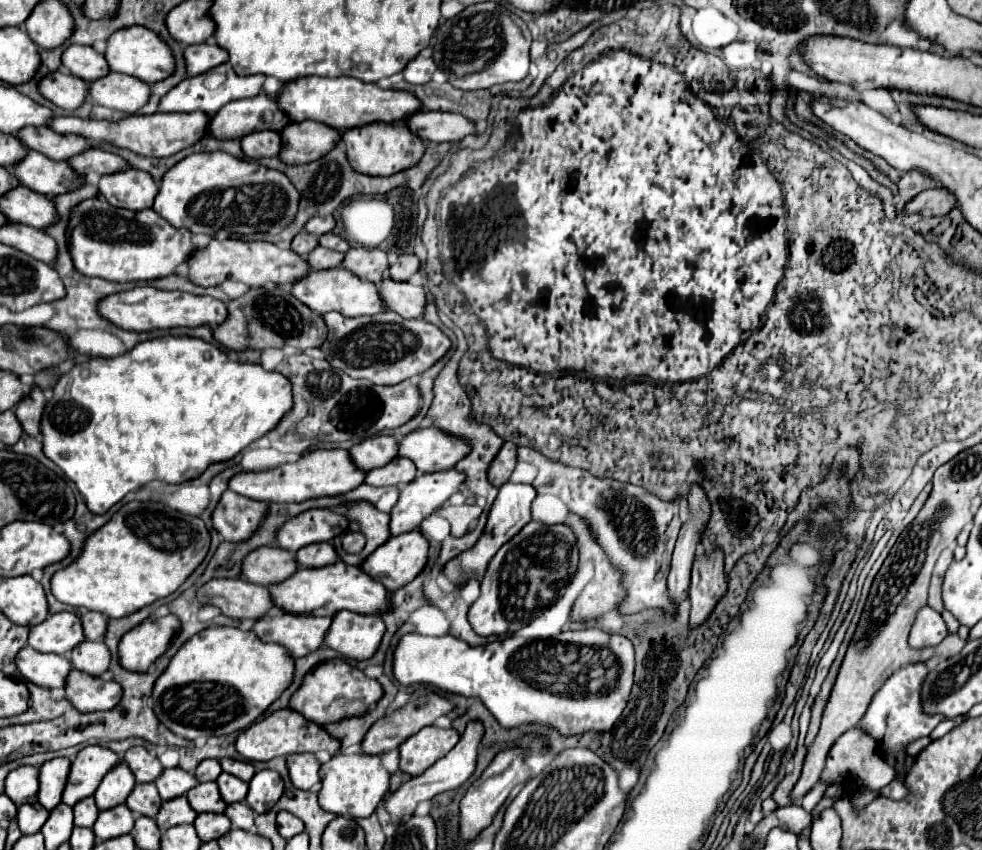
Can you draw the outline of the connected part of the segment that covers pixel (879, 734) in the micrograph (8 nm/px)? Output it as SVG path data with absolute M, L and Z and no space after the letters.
M919 662L919 664L909 664L901 670L897 670L895 674L891 674L885 680L885 684L875 692L875 696L867 708L867 714L863 716L863 720L859 724L879 742L879 748L883 752L893 752L897 756L897 760L899 760L899 764L895 768L897 772L901 772L905 766L903 748L917 738L929 736L939 722L947 720L945 716L925 716L925 712L921 712L921 684L923 684L927 672L929 670L927 670L925 662Z

